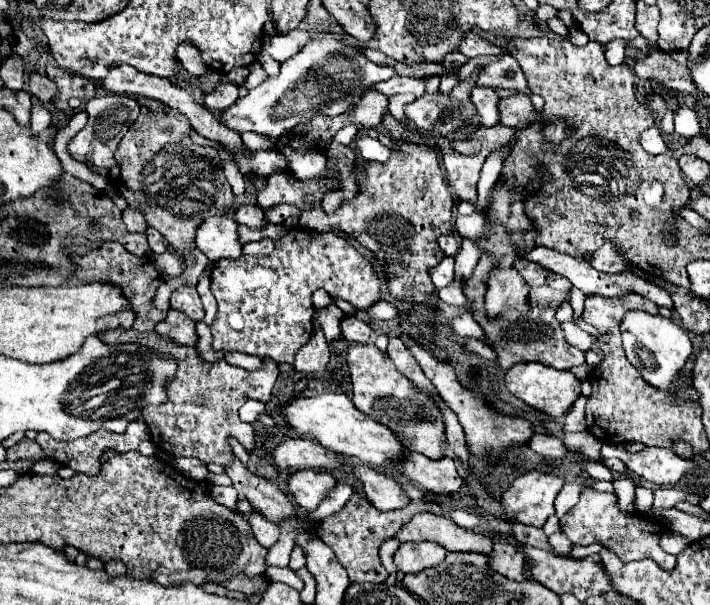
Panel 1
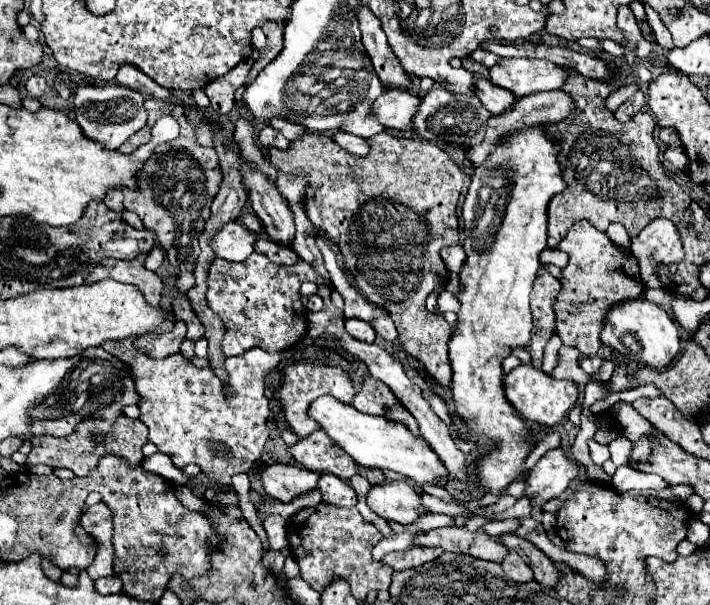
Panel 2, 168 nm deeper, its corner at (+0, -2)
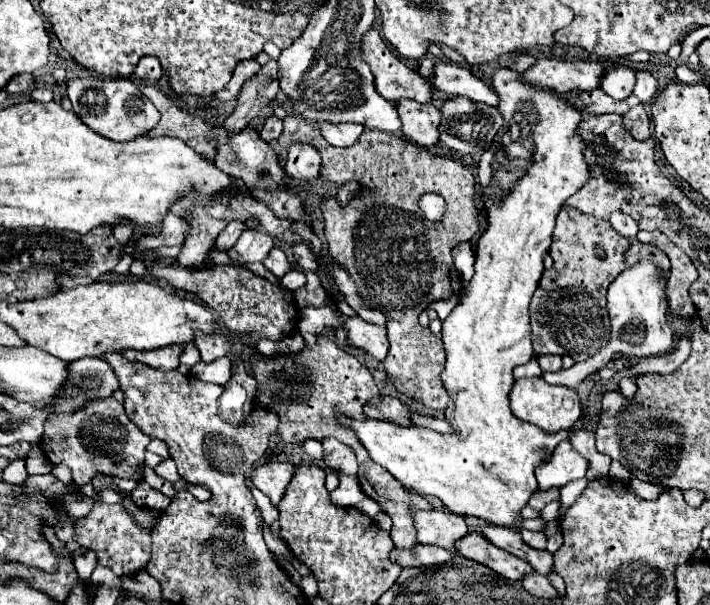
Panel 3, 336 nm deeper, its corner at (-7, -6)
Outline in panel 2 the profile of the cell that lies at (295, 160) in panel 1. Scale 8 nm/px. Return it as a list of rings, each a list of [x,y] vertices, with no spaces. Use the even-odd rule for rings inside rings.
[[[266,125],[262,131],[260,131],[260,135],[258,135],[258,141],[260,141],[260,145],[262,147],[278,147],[278,149],[284,149],[284,147],[288,147],[288,139],[280,133],[280,131],[276,131],[274,127],[270,127],[270,125]]]

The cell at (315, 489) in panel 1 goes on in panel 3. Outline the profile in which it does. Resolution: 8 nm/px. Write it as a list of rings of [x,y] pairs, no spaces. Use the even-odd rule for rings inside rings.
[[[265,463],[251,473],[251,481],[259,491],[263,491],[271,499],[273,505],[277,505],[283,499],[287,483],[291,483],[293,475],[295,465],[291,463]]]

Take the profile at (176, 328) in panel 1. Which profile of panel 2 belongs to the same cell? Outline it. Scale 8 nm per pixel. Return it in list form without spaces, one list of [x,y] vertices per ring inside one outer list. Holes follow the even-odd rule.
[[[172,313],[168,315],[168,321],[174,323],[172,331],[168,331],[164,335],[150,335],[150,337],[144,337],[144,339],[136,339],[134,347],[138,351],[142,351],[144,355],[154,357],[154,359],[164,359],[172,353],[178,353],[180,343],[186,337],[186,327],[184,327],[184,323],[176,321],[176,317]]]

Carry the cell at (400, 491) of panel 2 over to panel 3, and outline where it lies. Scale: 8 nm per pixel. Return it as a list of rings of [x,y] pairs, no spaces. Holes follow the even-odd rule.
[[[413,511],[413,525],[417,529],[417,543],[431,543],[455,553],[453,543],[467,535],[467,525],[461,515],[451,511]]]

